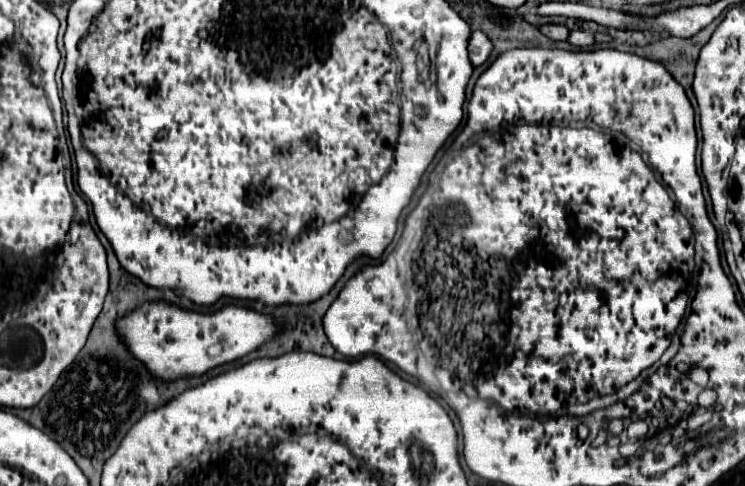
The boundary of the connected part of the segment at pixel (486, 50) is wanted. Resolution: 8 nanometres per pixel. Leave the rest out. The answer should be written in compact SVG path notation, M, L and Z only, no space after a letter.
M473 31L467 49L469 49L469 61L477 67L477 65L481 65L481 63L487 61L487 57L491 53L491 41L487 39L485 33Z

